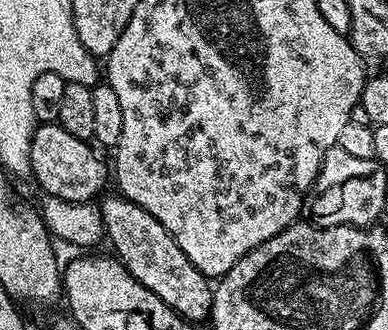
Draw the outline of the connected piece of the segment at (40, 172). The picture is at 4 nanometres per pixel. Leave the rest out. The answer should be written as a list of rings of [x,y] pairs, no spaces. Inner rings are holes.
[[[58,124],[37,125],[32,131],[28,153],[32,178],[41,186],[44,194],[52,194],[67,202],[92,202],[95,194],[104,186],[104,166],[95,152],[85,139],[70,136],[70,132]]]

